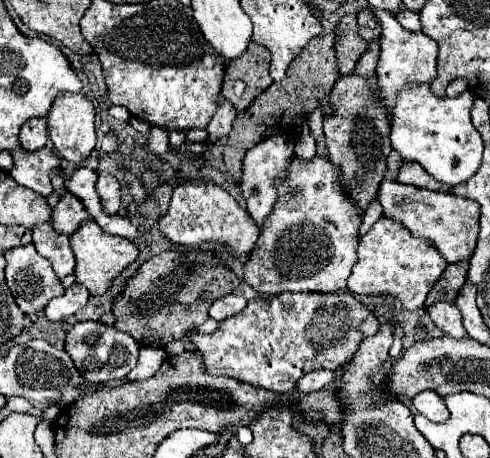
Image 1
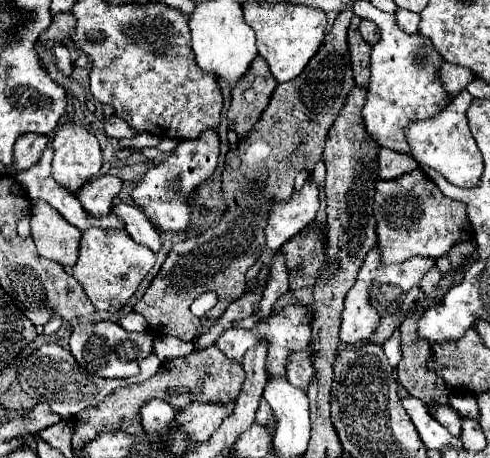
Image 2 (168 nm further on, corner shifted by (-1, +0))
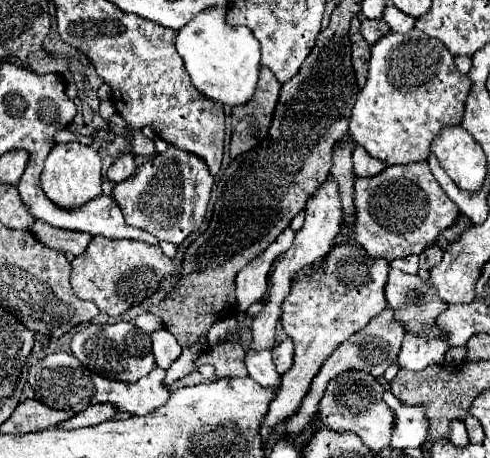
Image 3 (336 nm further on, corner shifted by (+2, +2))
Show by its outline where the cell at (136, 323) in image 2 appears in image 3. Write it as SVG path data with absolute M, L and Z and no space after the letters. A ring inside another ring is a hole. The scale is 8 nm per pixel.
M144 313L144 315L138 315L134 319L134 325L138 329L142 329L144 333L150 333L150 331L156 331L162 327L162 321L156 317L156 315L150 315L150 313Z

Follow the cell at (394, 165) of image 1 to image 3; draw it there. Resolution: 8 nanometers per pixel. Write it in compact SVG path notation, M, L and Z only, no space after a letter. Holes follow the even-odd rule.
M412 29L408 33L388 33L372 45L370 73L364 89L360 91L350 115L350 135L372 157L388 161L388 165L420 163L430 155L430 143L444 125L458 125L464 115L464 101L470 93L470 79L460 75L454 57L442 41Z

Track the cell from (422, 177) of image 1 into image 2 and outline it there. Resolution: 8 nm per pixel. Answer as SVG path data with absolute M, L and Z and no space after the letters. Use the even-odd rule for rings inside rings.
M379 149L377 161L379 161L379 177L381 179L395 179L395 177L401 177L403 173L409 173L419 167L413 157L401 155L401 153L395 153L389 149Z

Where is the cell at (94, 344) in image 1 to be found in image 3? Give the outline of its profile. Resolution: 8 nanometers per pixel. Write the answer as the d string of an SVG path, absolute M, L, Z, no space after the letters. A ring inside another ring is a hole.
M90 323L86 329L78 331L70 343L72 355L90 371L116 381L136 383L140 377L148 375L154 369L154 355L150 351L150 335L140 331L134 323L112 323L112 325L96 325Z

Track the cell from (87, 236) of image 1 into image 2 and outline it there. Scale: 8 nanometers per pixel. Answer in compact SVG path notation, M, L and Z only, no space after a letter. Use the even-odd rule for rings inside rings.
M87 229L81 237L79 261L73 265L73 277L83 285L87 297L97 311L119 311L127 299L137 291L145 275L153 269L157 255L131 239L127 231Z

